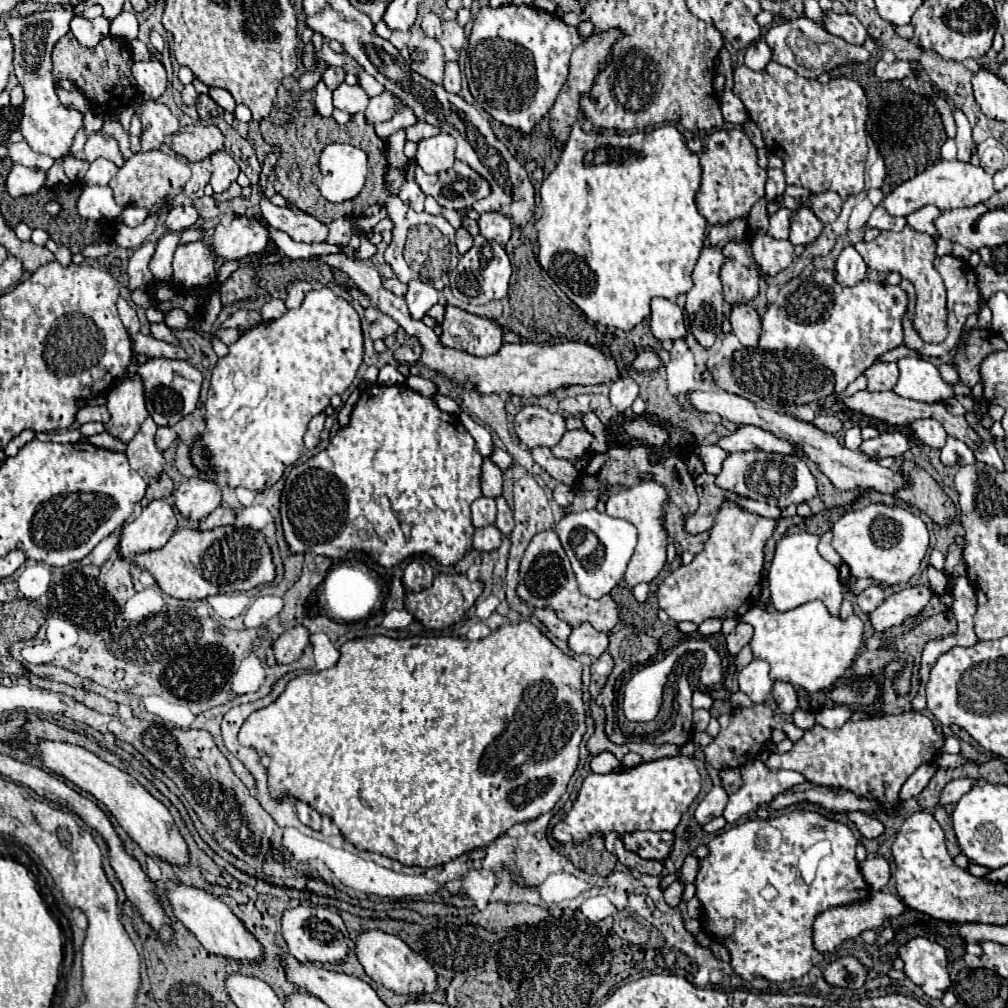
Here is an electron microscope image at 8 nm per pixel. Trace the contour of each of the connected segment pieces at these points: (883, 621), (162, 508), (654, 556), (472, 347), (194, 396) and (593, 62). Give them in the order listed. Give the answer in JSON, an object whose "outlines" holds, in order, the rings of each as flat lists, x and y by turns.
{"outlines":[[[907,587,891,597,887,597,875,611,869,613,869,621,875,631,885,631,889,627,901,625,905,619,915,617,931,599,931,591,927,587]],[[165,499,151,501,147,507,143,507,139,517,123,525,117,549,119,557,131,559,133,555,161,549,175,529,177,519,173,507]],[[643,481,631,489,619,491,619,493,611,493,607,499,607,515,609,517,617,517,617,519,625,519,631,521,637,527,639,539,637,539,637,547,635,553,627,565,625,571,625,583,627,587,635,587,639,583,651,583,659,571,665,567,665,551,667,551,667,535,661,527,661,517,663,517,663,501,667,499,667,491,665,487,657,485,655,481]],[[447,307,445,325,441,325,439,341,443,347,459,349,471,355,493,355,503,343,503,333,499,325,491,319,471,315,467,311]],[[135,357,131,359,129,367,125,369,123,375,115,377,115,385,119,385,123,379,139,377,143,381,145,389,145,405,149,415,157,425,175,425,181,421,185,415,189,415,197,401,199,401,199,391,201,391,201,373,189,363,189,361,173,361,173,359,163,359,163,357,149,357,145,363,139,363]],[[611,29,611,31,603,31,603,33,595,33,591,35,583,45,579,45,573,55,571,55,571,67,569,67,569,79,565,83,565,87,561,89,561,93,557,95,557,101,555,105,551,107,549,111,549,117,551,117,551,131,553,131,553,137,555,137,555,143,557,143,557,149,563,149,567,137,569,137,569,131,571,131,571,125,577,123,579,115,581,115,581,97,587,95,595,83,595,77,599,75,599,69,609,61,611,57,611,49,613,45,623,39,625,33,621,29]]]}

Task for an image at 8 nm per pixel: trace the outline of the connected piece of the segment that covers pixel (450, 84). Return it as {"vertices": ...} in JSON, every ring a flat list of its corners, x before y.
{"vertices":[[447,63,447,65,445,65,443,87,445,87,449,93,459,93,459,91,461,91,461,73,459,73,459,65,457,65,457,63]]}

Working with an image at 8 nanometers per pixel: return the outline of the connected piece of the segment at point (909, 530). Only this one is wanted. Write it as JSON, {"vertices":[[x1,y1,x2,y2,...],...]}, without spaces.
{"vertices":[[871,503,859,511,845,513,831,529,833,549,849,565,857,579,877,579,883,587,907,583,919,569,929,547,929,533,925,523,907,509]]}

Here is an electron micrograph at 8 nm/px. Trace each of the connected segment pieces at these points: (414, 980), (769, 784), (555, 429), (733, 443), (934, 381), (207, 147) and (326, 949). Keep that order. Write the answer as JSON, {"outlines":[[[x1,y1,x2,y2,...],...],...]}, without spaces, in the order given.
{"outlines":[[[365,931,357,937,355,945,357,945,355,947,357,957,359,957,361,965,365,967,365,973,375,983,379,983,399,995,409,995,409,997,417,997,423,993,431,995,437,989,437,973,433,971,433,967,425,961,423,955,413,951,399,937,383,933,383,931]],[[753,759,741,767,743,787,729,795,729,803,723,811,727,823,735,823,741,815,753,811,755,807,767,805,775,795,799,785,805,777,797,771,767,771,763,761]],[[525,405,515,415,515,433,519,441,527,447,553,447,561,441,565,429,565,419,557,413,549,413,539,405]],[[741,425,735,433,731,433,729,437,719,439,717,443,719,447,723,447,727,453,737,453,737,451,767,451,767,453,781,453,781,455,801,455,801,451,785,441,775,437,773,433,753,427,753,425]],[[903,357,897,361,901,377,895,385,895,393,919,401,945,401,953,395,969,395,969,389,961,383,949,385,939,375,937,367,923,357]],[[189,125,173,135,171,149,187,161,203,161,223,151,223,135,215,125]],[[295,907,283,913,283,937,291,955,301,963,343,963,349,953,349,931,339,913,323,907]]]}

